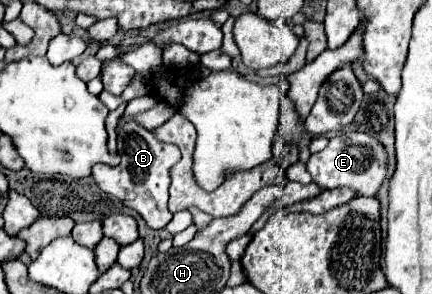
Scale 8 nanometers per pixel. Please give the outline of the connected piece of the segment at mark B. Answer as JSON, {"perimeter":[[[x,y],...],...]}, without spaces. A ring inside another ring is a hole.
{"perimeter":[[[149,95],[141,97],[141,99],[133,99],[129,101],[125,115],[121,117],[125,123],[117,125],[117,147],[119,147],[119,155],[121,155],[121,163],[117,167],[105,167],[105,165],[97,165],[97,169],[93,169],[93,179],[97,181],[99,189],[107,195],[117,197],[123,205],[135,209],[143,221],[151,227],[151,229],[163,229],[169,221],[171,221],[171,211],[167,209],[167,189],[169,189],[169,167],[173,167],[179,159],[181,153],[175,145],[167,145],[161,143],[153,137],[153,133],[145,131],[143,127],[139,127],[133,121],[135,113],[147,111],[155,105],[157,101],[151,99]]]}

